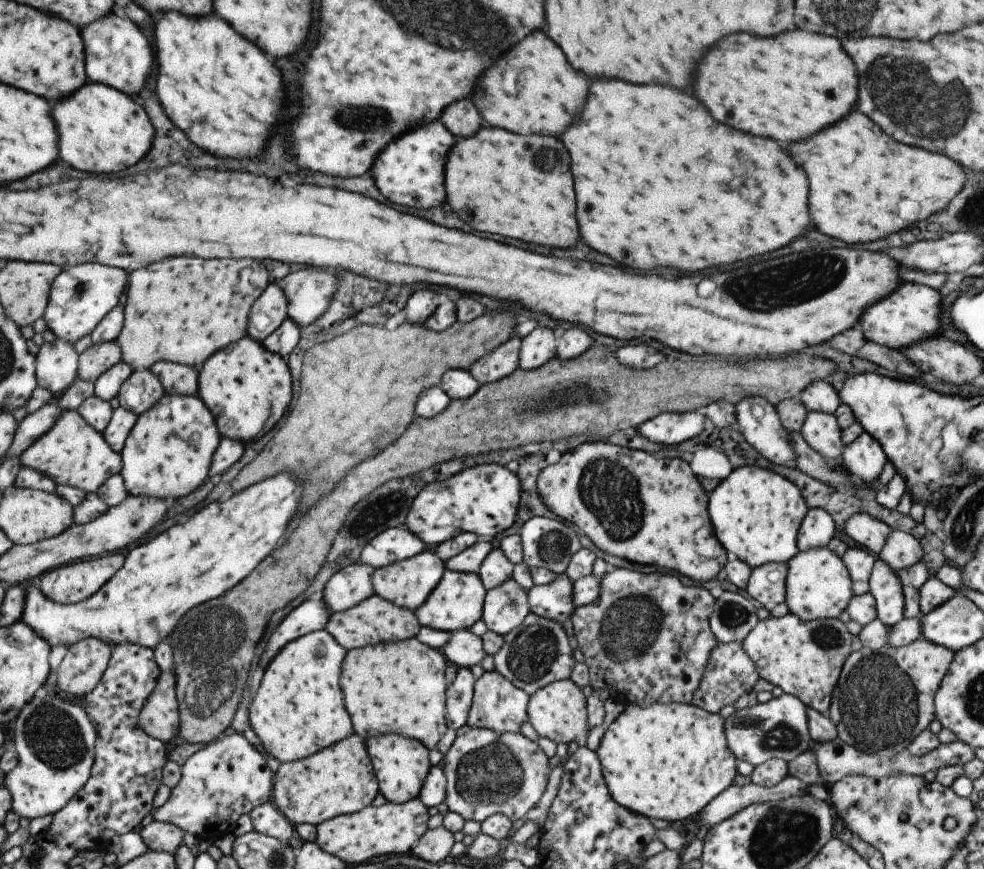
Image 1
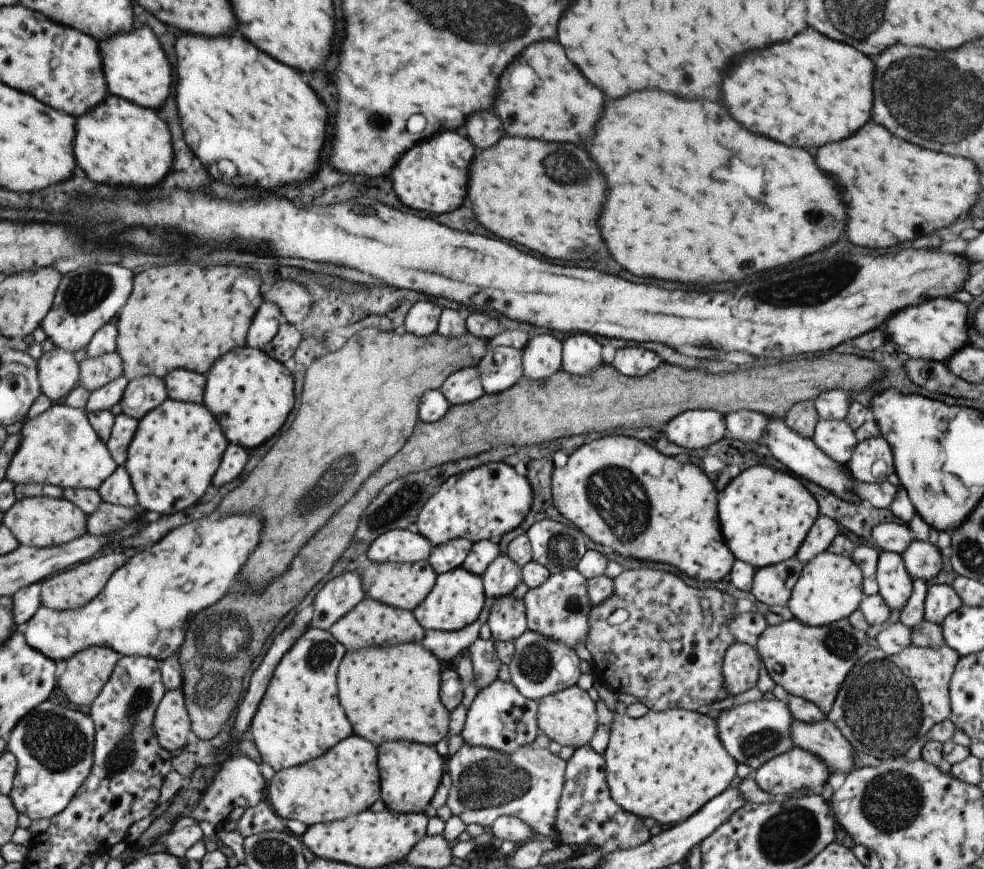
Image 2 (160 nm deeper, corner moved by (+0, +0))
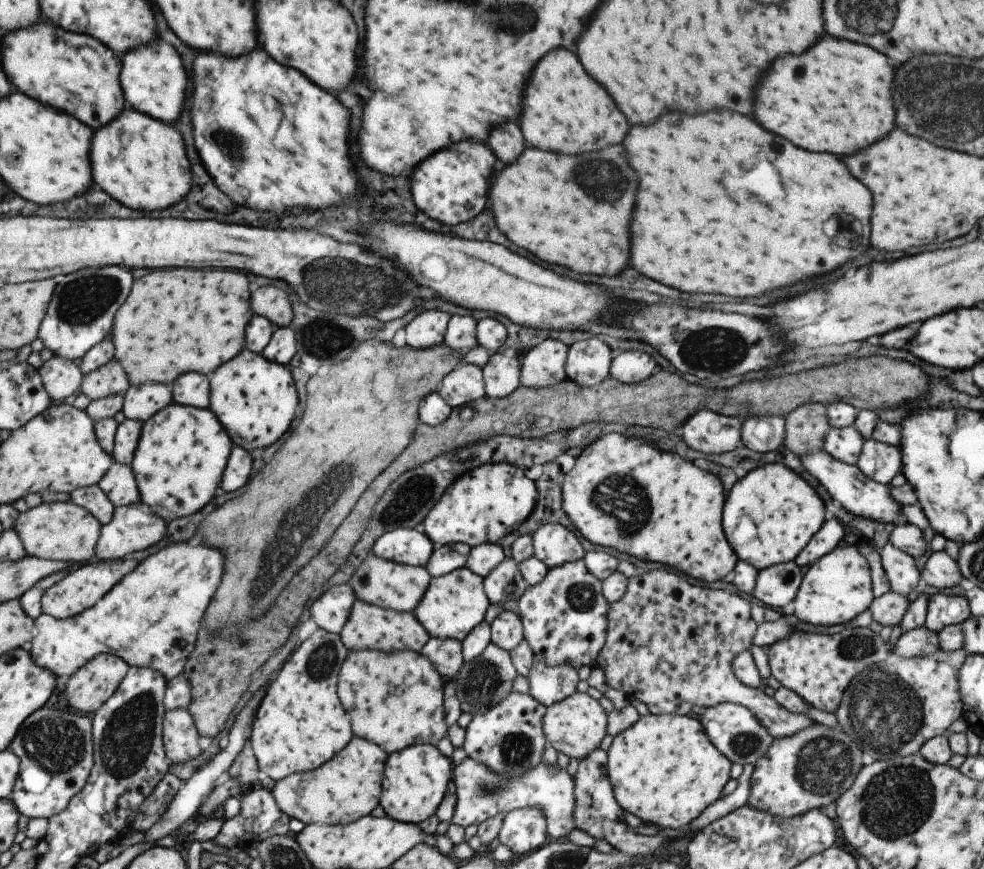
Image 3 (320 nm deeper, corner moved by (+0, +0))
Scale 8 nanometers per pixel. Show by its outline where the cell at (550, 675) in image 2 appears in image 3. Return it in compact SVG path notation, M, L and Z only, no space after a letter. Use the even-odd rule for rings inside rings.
M536 655L526 678L529 695L545 708L575 693L575 685L579 680L577 671L569 665L548 667Z

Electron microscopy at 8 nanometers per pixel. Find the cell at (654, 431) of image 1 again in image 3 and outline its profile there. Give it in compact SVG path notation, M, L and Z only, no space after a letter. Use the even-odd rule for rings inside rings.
M697 411L679 428L677 434L693 450L721 454L735 450L740 443L742 420L711 411Z

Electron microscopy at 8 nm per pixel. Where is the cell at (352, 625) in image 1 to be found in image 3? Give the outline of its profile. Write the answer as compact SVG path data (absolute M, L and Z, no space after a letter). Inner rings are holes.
M359 599L353 601L347 620L338 635L348 651L371 649L393 652L407 648L416 653L420 652L421 647L430 637L412 612L384 609Z

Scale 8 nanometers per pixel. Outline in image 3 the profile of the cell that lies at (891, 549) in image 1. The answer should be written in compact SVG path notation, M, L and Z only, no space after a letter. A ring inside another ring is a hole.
M936 551L922 558L918 564L922 564L921 577L929 586L935 588L951 588L959 585L962 574L957 566L956 560L951 559L945 551Z

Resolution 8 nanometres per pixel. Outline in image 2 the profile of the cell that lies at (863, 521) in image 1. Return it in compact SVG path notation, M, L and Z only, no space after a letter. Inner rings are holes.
M895 521L878 524L870 532L870 538L875 540L878 551L893 551L899 554L909 546L914 539L913 535L906 524Z

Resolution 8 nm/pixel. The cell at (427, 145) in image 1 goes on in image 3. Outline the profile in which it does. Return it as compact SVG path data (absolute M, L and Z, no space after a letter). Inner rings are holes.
M451 144L449 148L429 156L423 160L411 176L411 196L417 206L425 216L441 222L441 224L459 224L475 218L487 202L487 190L489 190L489 180L493 176L493 154L483 148L481 144Z

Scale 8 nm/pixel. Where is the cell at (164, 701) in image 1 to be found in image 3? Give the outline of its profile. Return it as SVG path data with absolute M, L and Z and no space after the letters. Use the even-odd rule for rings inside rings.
M187 710L164 711L164 717L162 718L162 745L168 762L173 764L187 763L198 757L202 750L197 740L199 740L198 732Z

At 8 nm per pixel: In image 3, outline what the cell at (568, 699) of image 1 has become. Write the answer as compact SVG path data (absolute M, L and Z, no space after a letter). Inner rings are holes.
M575 692L545 709L542 731L547 745L569 758L582 759L599 746L606 734L606 714L599 702L587 693Z

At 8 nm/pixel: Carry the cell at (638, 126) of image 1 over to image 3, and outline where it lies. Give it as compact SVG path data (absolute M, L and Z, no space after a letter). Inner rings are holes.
M715 110L715 112L707 112L707 114L695 114L695 116L685 116L685 114L679 114L679 112L669 112L665 116L661 116L661 120L657 120L657 124L651 124L647 128L641 128L641 126L633 126L625 140L623 140L623 146L625 146L625 152L627 152L627 160L631 164L631 168L637 172L639 176L639 190L637 190L637 204L635 204L635 210L633 210L633 224L629 226L631 230L631 266L655 280L655 282L661 282L665 286L671 286L671 288L677 288L681 292L711 292L711 294L723 294L723 296L731 296L731 298L747 298L747 296L759 296L759 294L765 294L765 292L771 292L771 290L777 290L777 288L783 288L783 286L791 286L799 280L807 280L807 278L813 278L813 276L819 276L819 274L827 274L835 268L839 268L843 262L851 262L859 256L863 256L863 250L859 254L859 250L841 250L841 246L833 244L821 230L823 222L829 218L829 216L839 216L839 214L847 214L847 216L853 216L853 218L859 218L861 224L867 224L867 232L869 232L869 214L871 214L871 194L869 190L865 190L863 184L859 184L859 180L855 180L847 166L837 160L835 156L831 154L813 154L813 152L807 152L807 150L801 150L793 144L789 144L789 140L777 136L777 134L771 134L771 132L765 132L763 134L763 128L745 118L745 116L739 116L735 112L721 112L721 110ZM767 160L767 164L771 166L771 170L777 174L777 180L781 184L781 190L783 190L783 196L777 198L777 200L771 200L771 204L761 204L757 200L739 200L743 198L739 194L739 170L745 170L745 168L751 168L759 162ZM725 184L737 184L737 190L733 188L733 192L737 192L733 196L733 192L729 194L727 186Z

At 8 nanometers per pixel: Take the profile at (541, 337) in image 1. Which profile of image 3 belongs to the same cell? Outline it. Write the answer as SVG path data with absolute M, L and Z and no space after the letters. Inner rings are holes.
M557 339L537 343L520 361L520 384L524 387L550 387L565 380L564 364L568 347Z

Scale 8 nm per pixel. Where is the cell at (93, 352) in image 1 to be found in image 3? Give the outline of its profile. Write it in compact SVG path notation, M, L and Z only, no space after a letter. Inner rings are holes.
M113 358L87 375L82 375L81 392L90 401L113 395L123 396L129 388L129 377Z

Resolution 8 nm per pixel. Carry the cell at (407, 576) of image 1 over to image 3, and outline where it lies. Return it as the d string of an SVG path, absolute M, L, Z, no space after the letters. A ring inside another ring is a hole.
M371 552L353 571L349 586L352 588L356 599L384 609L411 613L428 588L430 579L431 577L425 570L425 567L394 563L393 561L375 556Z

